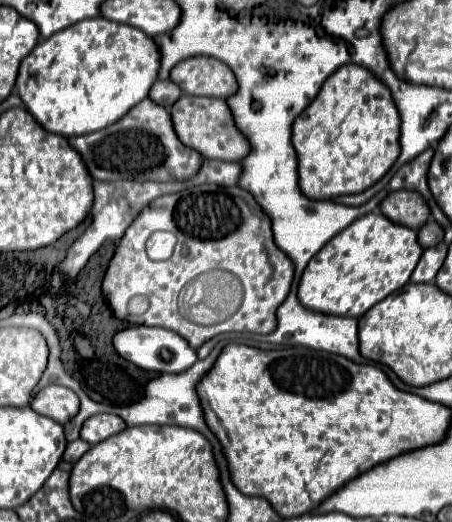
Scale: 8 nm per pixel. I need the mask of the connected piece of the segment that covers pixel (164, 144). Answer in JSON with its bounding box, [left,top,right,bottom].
[68,98,202,180]

